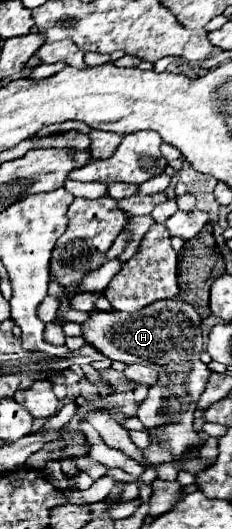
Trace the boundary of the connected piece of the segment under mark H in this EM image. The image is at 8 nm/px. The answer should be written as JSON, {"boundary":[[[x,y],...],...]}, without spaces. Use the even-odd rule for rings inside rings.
{"boundary":[[[165,299],[155,301],[153,305],[147,305],[147,309],[139,309],[139,313],[133,315],[119,311],[91,311],[89,319],[81,327],[85,341],[95,345],[95,349],[99,349],[105,357],[123,363],[151,361],[159,371],[159,381],[149,387],[147,399],[137,411],[137,417],[143,421],[147,431],[151,431],[151,445],[143,451],[145,459],[151,465],[181,463],[191,449],[199,449],[201,441],[197,431],[193,431],[193,413],[211,371],[199,359],[203,351],[203,335],[201,317],[197,311],[179,299]],[[167,427],[177,427],[177,435],[169,433]]]}

